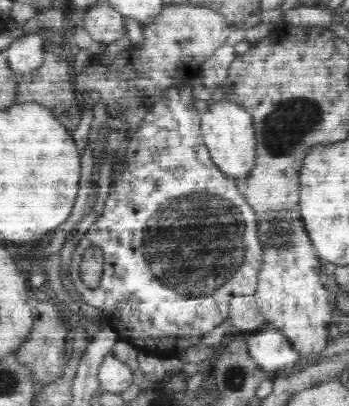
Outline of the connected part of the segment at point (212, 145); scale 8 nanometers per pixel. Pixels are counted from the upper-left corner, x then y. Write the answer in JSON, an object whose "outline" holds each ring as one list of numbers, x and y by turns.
{"outline":[[224,99,209,102,207,111,200,115,200,130,204,144,215,165,238,185,244,186,256,162,256,135,251,115,240,105]]}

